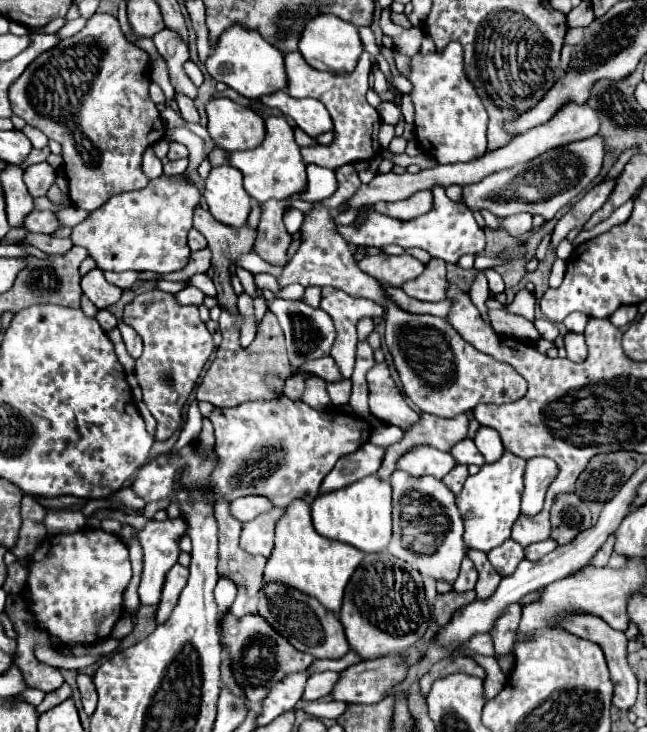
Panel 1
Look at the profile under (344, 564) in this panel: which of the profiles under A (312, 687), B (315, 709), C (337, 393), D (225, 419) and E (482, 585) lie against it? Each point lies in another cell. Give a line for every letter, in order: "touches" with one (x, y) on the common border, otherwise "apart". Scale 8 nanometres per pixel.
A: apart
B: apart
C: apart
D: touches (299, 498)
E: apart

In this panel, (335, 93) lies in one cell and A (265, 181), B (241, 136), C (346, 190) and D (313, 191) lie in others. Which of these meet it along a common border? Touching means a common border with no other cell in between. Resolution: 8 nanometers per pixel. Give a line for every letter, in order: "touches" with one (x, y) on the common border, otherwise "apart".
A: touches (302, 157)
B: apart
C: touches (342, 165)
D: touches (320, 165)

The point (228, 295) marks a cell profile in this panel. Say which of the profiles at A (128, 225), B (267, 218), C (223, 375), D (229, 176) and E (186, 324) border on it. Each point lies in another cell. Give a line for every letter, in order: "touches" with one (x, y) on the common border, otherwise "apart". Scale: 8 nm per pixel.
A: touches (192, 213)
B: touches (254, 240)
C: touches (228, 308)
D: touches (224, 223)
E: apart

